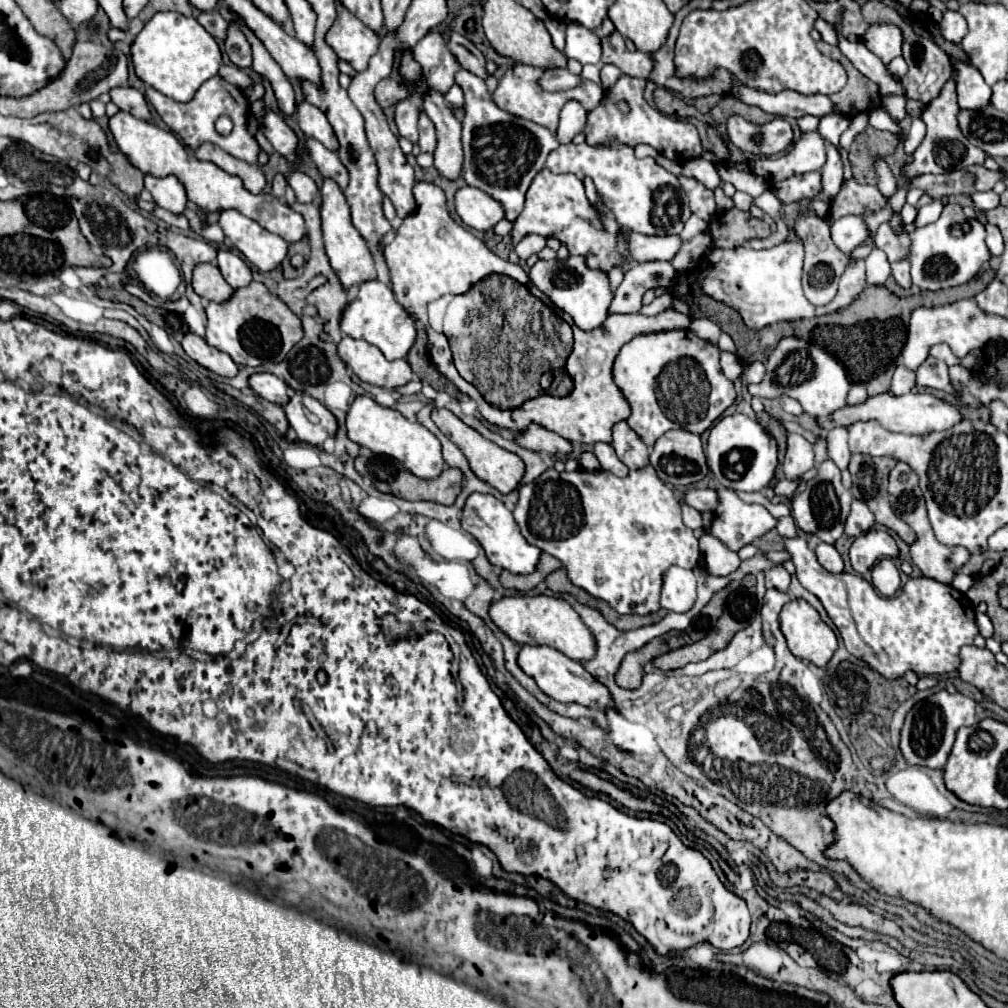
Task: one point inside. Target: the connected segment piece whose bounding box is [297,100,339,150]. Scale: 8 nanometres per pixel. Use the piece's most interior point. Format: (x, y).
(312, 121)

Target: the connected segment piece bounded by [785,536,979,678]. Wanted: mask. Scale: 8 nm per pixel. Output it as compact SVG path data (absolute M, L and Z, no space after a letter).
M797 536L791 540L785 540L785 550L793 556L793 564L797 566L797 578L803 588L813 592L821 604L825 606L829 618L837 626L845 648L867 662L873 670L877 670L885 678L901 678L907 670L917 672L917 676L931 676L931 674L947 674L959 668L959 648L965 644L973 644L973 638L979 634L975 626L975 610L969 602L969 598L955 590L953 586L941 584L933 578L909 578L905 588L885 598L881 596L873 584L869 584L861 574L829 574L819 562L813 550L807 546L807 542Z

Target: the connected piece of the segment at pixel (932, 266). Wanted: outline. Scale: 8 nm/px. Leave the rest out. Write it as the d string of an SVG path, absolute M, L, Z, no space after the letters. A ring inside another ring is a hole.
M947 204L937 222L923 228L915 228L911 234L911 278L921 290L941 290L969 282L991 260L989 248L985 246L985 226L963 214L959 204Z

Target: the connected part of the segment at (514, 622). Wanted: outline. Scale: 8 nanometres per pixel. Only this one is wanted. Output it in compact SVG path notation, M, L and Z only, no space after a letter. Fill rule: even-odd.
M505 596L489 608L493 622L515 642L529 646L551 646L565 656L587 662L597 652L593 632L581 622L581 616L563 600L555 596Z

